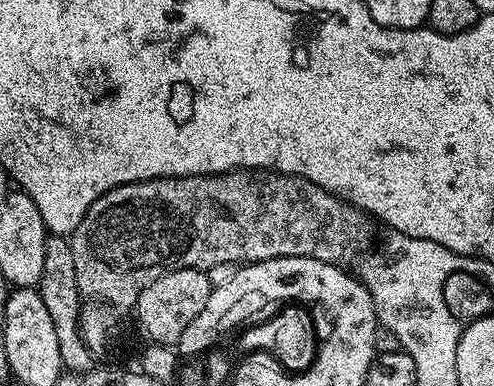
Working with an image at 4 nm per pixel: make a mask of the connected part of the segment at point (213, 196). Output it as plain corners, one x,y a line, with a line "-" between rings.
241,170
226,171
223,175
146,179
114,187
93,201
69,240
80,294
115,309
131,309
140,293
166,271
197,269
207,272
215,265
246,265
281,257
309,257
347,265
350,259
358,260
372,246
374,226
367,212
329,194
308,179
281,175
277,171

